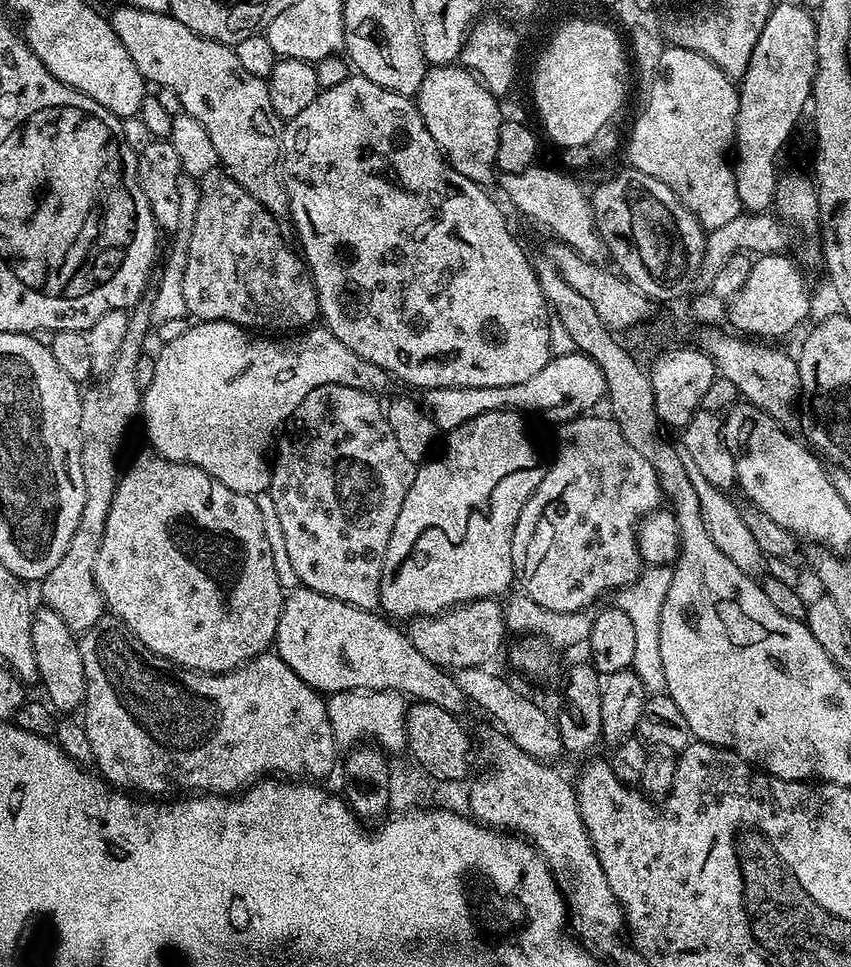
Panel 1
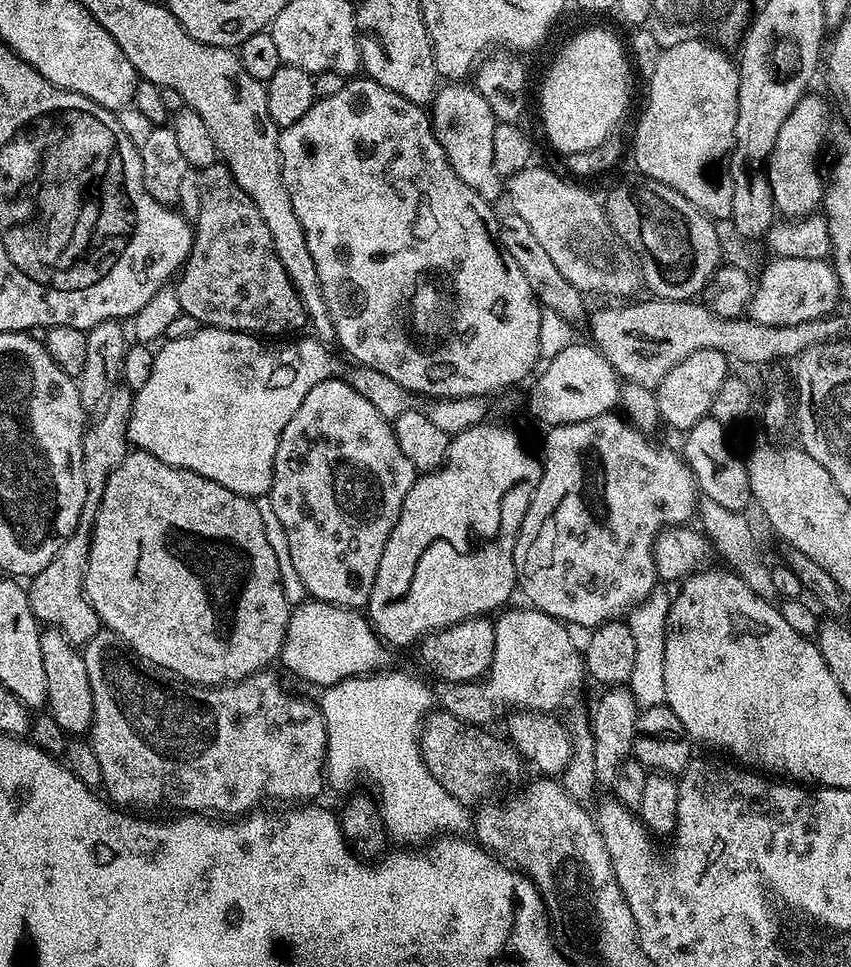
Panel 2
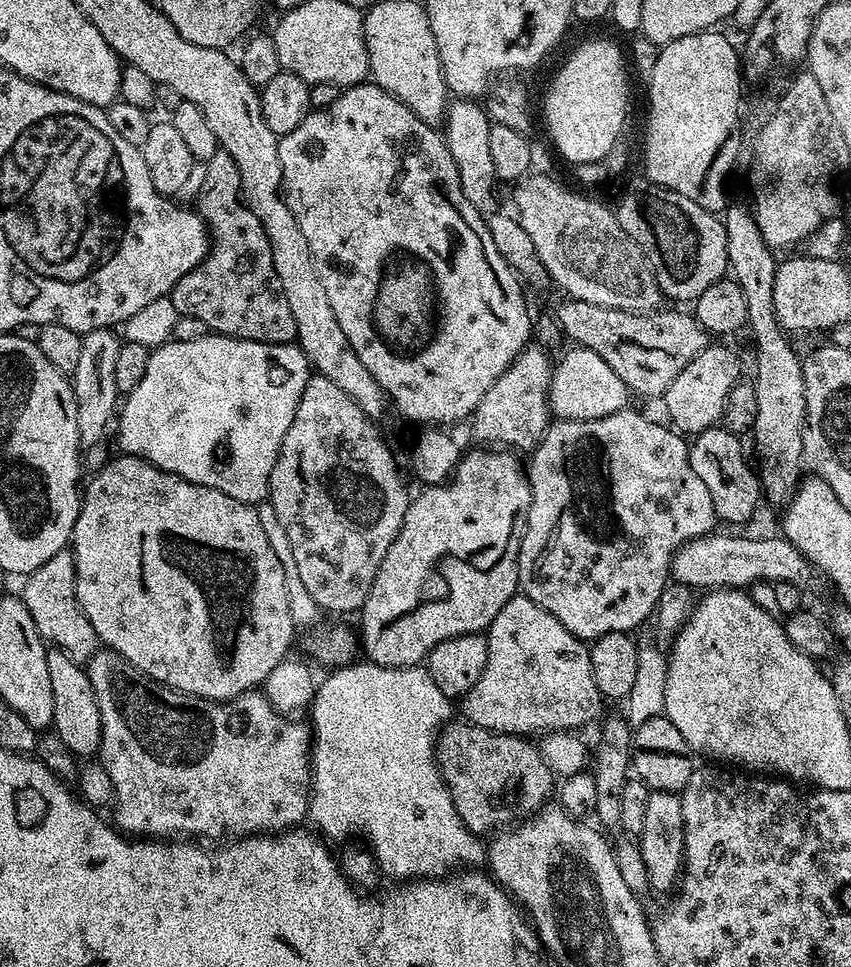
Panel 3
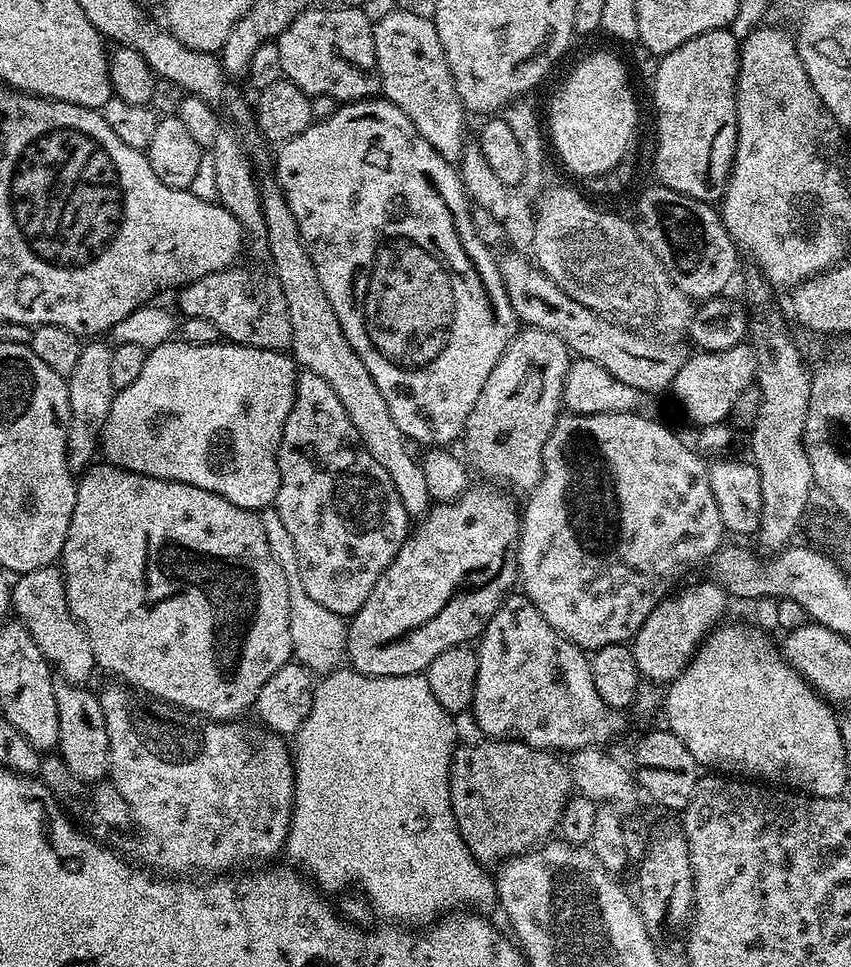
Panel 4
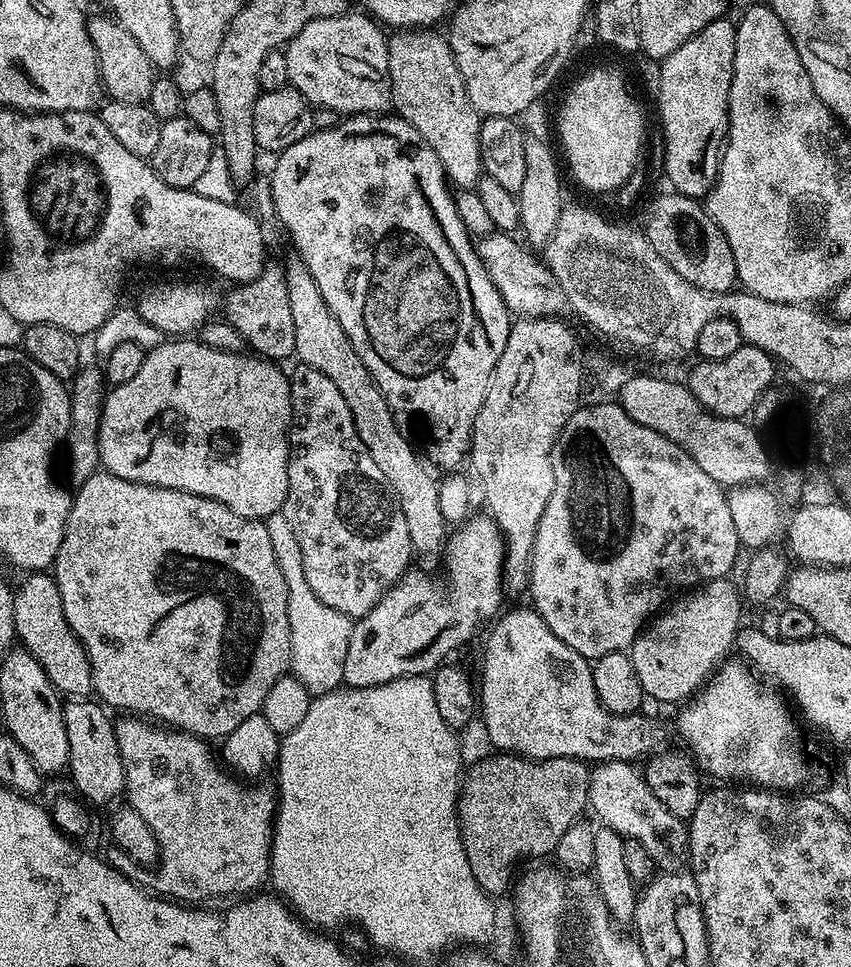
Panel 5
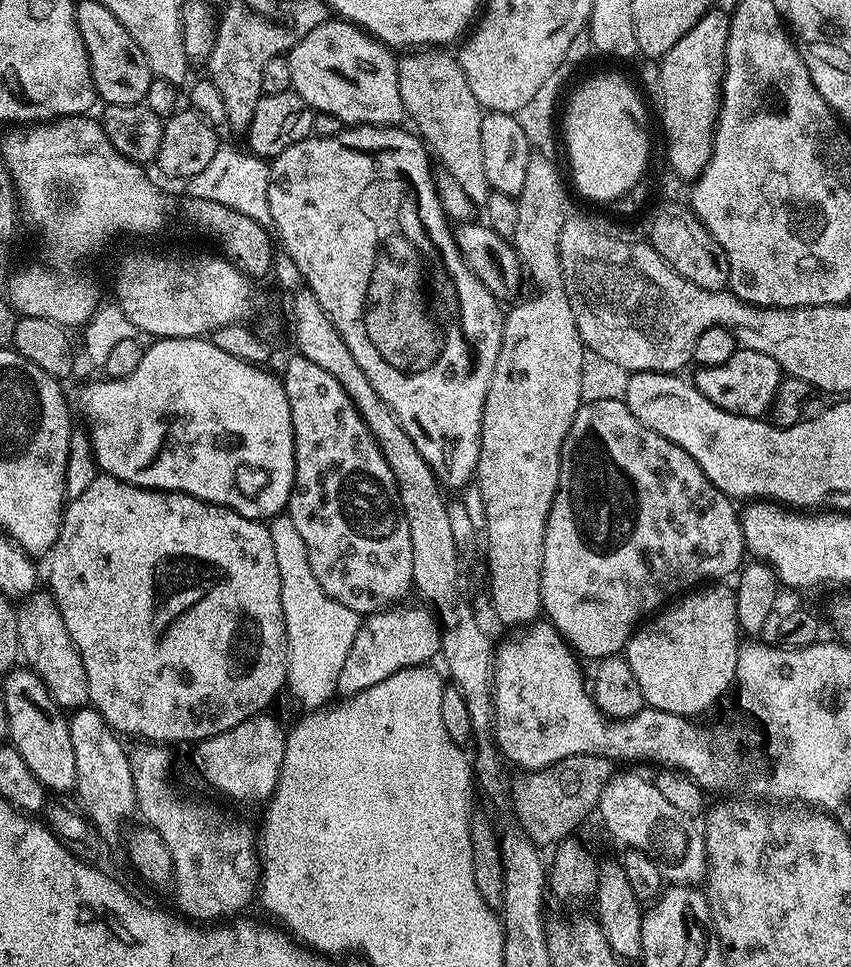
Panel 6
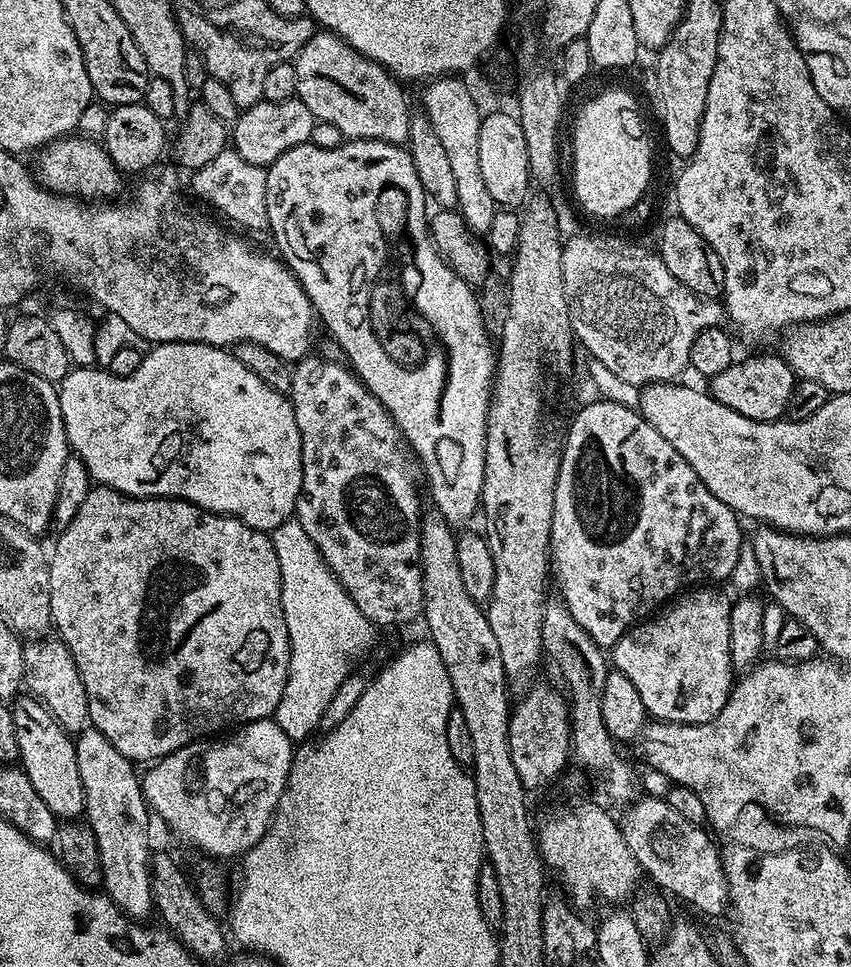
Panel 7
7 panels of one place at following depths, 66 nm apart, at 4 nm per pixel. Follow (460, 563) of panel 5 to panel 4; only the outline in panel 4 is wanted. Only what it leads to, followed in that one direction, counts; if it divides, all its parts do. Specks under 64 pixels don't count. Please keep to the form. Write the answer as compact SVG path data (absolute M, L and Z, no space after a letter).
M476 486L469 487L468 491L464 493L463 496L458 500L453 500L450 504L439 504L437 503L435 507L429 511L426 519L423 522L417 523L420 524L411 529L409 536L407 536L404 540L403 546L398 550L398 554L394 558L394 562L390 562L390 566L386 566L386 570L382 575L378 578L378 582L374 586L374 590L370 590L370 598L366 598L366 602L356 611L355 616L351 617L350 623L348 624L348 646L346 649L346 660L350 665L352 671L361 672L364 676L419 676L421 674L427 673L428 667L430 666L430 662L434 662L434 658L438 658L438 654L442 654L446 650L450 650L451 648L458 648L464 645L467 645L468 640L472 640L475 636L480 636L484 632L484 627L487 626L488 623L493 623L496 611L499 610L500 605L504 603L506 597L509 595L510 589L508 587L513 583L514 585L518 580L518 565L516 563L516 554L518 551L518 545L520 542L520 522L522 516L518 511L518 506L516 510L516 504L511 500L508 496L499 496L496 492L491 492L488 488L476 488Z

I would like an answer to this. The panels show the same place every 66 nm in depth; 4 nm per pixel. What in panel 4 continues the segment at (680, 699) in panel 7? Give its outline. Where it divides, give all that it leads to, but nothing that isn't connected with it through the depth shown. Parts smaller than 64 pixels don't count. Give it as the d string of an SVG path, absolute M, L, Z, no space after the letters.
M715 582L688 584L682 588L665 596L661 604L650 610L650 618L642 622L631 641L630 647L640 675L649 681L671 682L680 676L730 603L728 593Z

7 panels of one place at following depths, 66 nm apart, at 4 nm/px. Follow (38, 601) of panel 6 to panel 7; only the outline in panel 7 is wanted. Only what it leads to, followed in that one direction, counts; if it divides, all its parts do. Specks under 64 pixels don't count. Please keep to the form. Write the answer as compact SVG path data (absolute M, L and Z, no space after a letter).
M36 638L24 644L23 687L43 704L70 734L79 734L89 727L86 686L78 674L78 666L68 647L59 638Z

